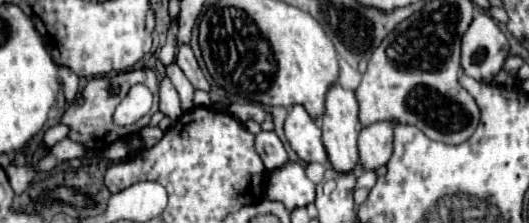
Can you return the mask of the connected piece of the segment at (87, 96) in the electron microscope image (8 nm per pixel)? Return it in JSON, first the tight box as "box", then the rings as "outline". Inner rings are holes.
{"box":[61,70,159,148],"outline":[[[131,70],[131,72],[121,72],[121,74],[117,74],[117,76],[91,78],[91,80],[87,82],[87,86],[83,88],[81,96],[65,110],[65,114],[63,114],[63,118],[61,118],[61,124],[69,126],[69,128],[71,128],[71,130],[69,130],[69,138],[71,138],[73,142],[83,144],[85,148],[97,148],[97,132],[99,132],[99,146],[105,148],[105,146],[111,144],[113,140],[119,140],[119,138],[123,138],[123,136],[129,136],[129,134],[133,134],[133,130],[139,130],[141,126],[145,126],[145,124],[147,124],[145,120],[149,120],[151,114],[157,112],[157,98],[159,98],[159,82],[157,82],[157,76],[155,76],[153,70]],[[135,84],[145,84],[145,86],[153,92],[153,110],[151,110],[141,122],[137,122],[137,124],[133,124],[133,126],[117,126],[117,124],[113,122],[113,112],[115,112],[115,108],[119,106],[119,102],[123,100],[125,92],[129,92],[131,86],[135,86]]]}

